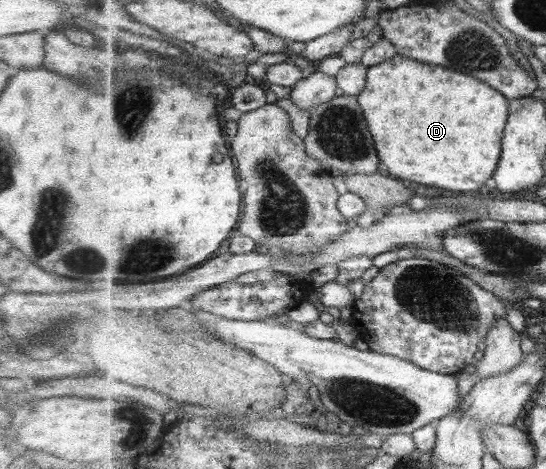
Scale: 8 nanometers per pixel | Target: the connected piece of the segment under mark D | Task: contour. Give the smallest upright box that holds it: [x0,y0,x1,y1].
[358,54,510,192]

